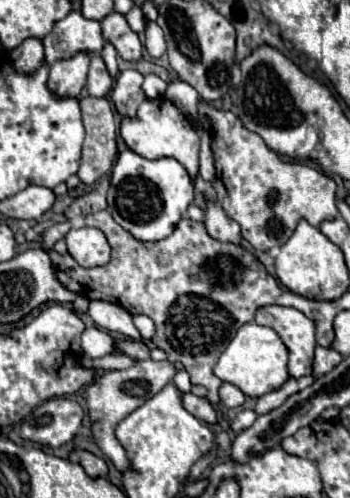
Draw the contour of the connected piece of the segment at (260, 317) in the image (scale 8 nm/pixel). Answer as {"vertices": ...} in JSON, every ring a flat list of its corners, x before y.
{"vertices":[[263,306,257,310,255,322,273,328,289,350,289,376,299,378,311,374,315,350,315,324,295,308]]}

